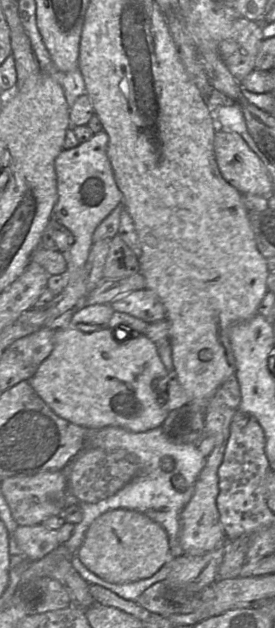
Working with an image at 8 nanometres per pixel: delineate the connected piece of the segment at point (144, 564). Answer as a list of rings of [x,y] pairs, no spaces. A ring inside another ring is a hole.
[[[112,510],[90,525],[76,555],[103,580],[114,584],[131,583],[151,577],[170,559],[169,538],[160,524],[141,512]]]

